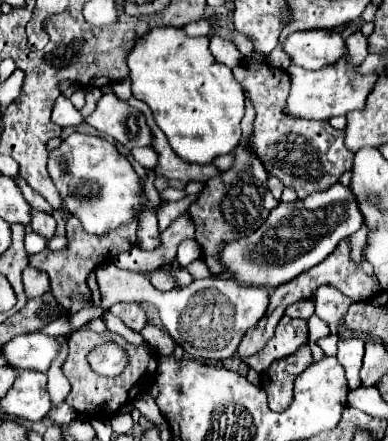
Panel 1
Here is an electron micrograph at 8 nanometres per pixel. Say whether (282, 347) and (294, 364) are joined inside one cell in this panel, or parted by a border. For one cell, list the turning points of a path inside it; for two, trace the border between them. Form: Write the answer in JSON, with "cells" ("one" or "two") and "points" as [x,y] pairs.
{"cells":"two","points":[[261,374],[271,366],[271,363],[287,358],[289,355],[294,355],[302,346],[308,346]]}

